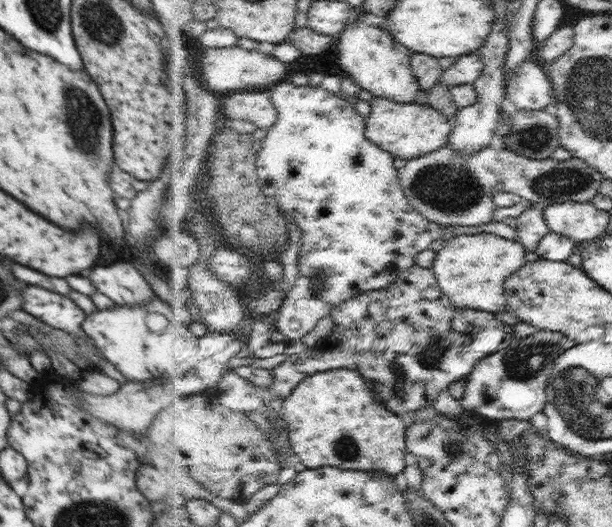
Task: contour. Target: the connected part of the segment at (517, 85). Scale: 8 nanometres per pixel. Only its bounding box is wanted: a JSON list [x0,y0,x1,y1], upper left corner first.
[508,57,556,110]

